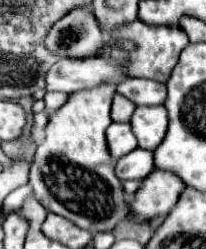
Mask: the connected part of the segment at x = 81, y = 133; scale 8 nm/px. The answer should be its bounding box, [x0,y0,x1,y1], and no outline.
[30,82,126,232]

